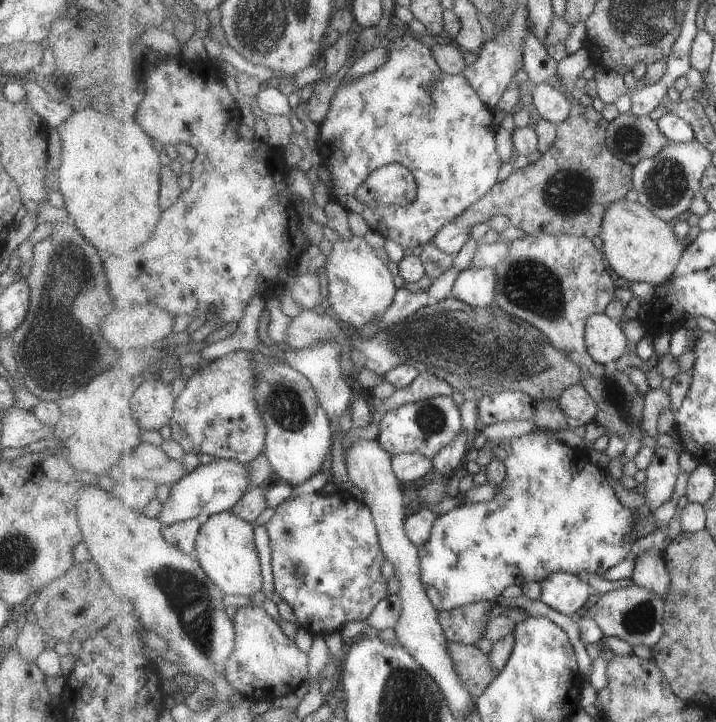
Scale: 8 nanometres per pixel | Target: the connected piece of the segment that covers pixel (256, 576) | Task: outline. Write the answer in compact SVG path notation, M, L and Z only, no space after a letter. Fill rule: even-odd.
M232 510L223 511L208 519L201 526L196 542L198 558L213 582L224 590L224 593L253 596L263 588L263 574L261 574L261 560L255 546L254 523L247 522L233 514Z

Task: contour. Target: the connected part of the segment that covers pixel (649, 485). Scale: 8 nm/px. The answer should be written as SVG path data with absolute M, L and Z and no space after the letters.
M656 447L655 458L646 470L647 509L651 512L661 508L673 498L679 476L679 453L671 448Z

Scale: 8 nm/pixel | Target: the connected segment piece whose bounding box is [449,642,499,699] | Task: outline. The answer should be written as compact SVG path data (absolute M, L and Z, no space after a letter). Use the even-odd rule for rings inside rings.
M449 642L449 652L453 656L457 672L463 678L461 682L469 687L476 699L482 696L487 686L499 676L499 670L495 670L491 664L489 653L483 652L475 644Z

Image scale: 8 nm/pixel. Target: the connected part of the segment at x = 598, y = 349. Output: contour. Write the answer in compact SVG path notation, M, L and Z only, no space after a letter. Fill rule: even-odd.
M595 313L588 318L586 343L595 362L613 364L614 360L626 354L628 338L621 321L604 313Z

